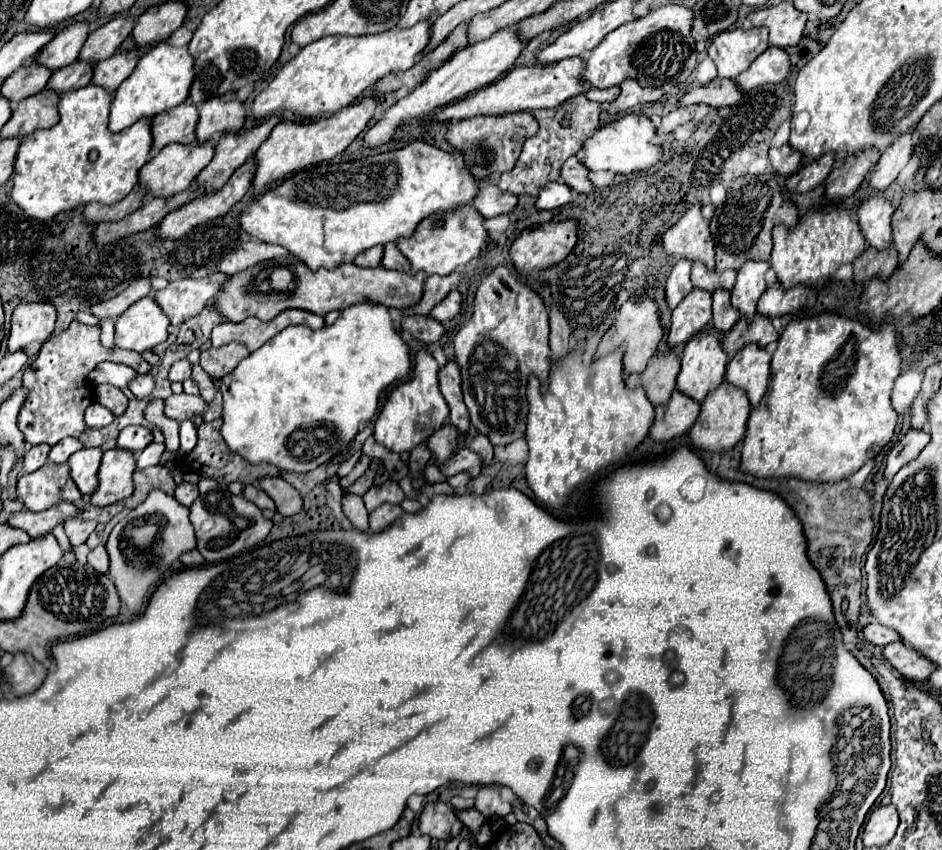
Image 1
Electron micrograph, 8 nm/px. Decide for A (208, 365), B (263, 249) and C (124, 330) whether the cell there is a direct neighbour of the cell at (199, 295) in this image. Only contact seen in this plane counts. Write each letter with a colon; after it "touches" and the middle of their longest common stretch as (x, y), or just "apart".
A: apart
B: touches (223, 272)
C: touches (162, 311)

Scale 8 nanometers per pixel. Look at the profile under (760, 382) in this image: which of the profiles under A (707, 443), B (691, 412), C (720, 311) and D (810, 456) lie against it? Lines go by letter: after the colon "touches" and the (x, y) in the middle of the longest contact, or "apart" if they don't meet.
A: touches (742, 391)
B: apart
C: apart
D: touches (768, 383)

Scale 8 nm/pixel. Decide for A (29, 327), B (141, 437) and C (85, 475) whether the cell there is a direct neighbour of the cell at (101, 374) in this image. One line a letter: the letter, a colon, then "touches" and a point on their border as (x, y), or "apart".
A: apart
B: apart
C: apart

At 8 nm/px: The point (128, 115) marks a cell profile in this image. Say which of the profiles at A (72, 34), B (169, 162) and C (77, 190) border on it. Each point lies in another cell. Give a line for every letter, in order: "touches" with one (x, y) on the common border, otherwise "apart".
A: apart
B: apart
C: touches (123, 129)

